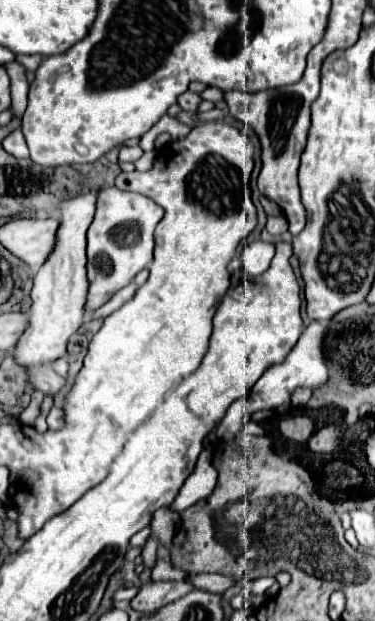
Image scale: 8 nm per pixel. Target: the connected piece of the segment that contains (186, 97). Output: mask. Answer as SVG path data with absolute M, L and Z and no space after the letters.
M183 92L179 98L177 98L177 104L187 110L187 112L197 112L197 106L201 102L201 96L199 94L193 94L193 92Z

